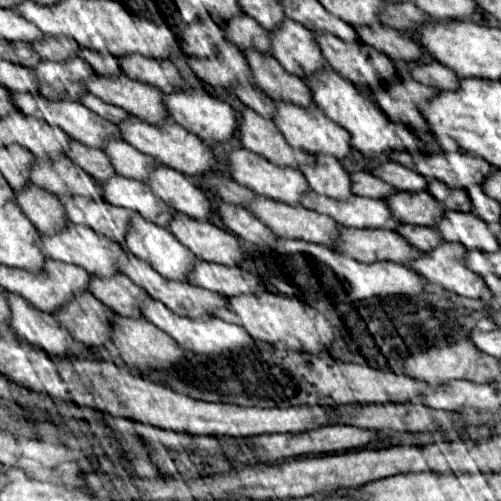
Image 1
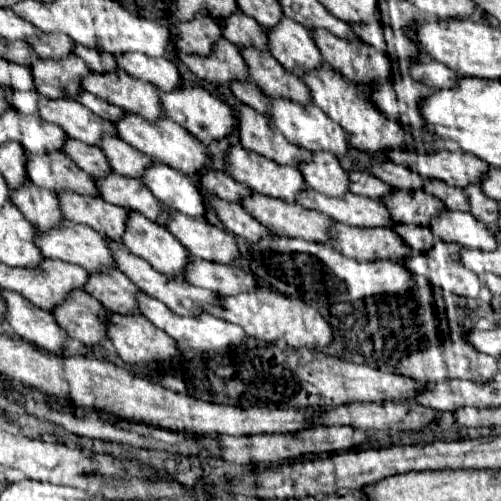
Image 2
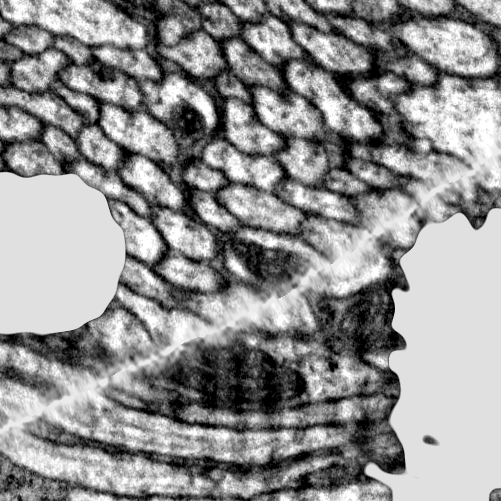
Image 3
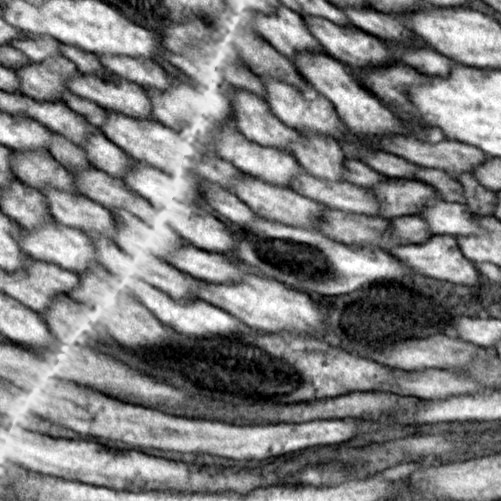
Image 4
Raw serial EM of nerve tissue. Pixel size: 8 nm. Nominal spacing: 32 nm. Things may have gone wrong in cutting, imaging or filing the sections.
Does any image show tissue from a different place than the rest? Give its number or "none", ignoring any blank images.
none

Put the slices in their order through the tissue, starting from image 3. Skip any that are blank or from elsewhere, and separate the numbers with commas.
3, 4, 2, 1

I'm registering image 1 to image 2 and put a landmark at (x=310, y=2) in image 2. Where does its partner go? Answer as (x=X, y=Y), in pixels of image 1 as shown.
(x=310, y=2)

